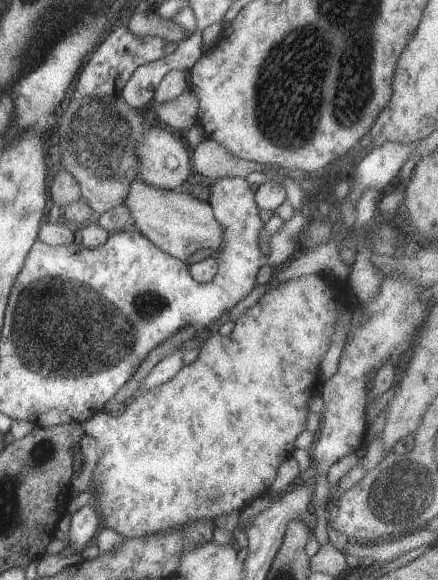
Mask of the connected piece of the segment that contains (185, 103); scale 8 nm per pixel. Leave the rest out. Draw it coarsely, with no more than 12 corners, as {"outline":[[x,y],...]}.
{"outline":[[188,89],[176,100],[150,107],[174,132],[198,122],[198,100]]}

